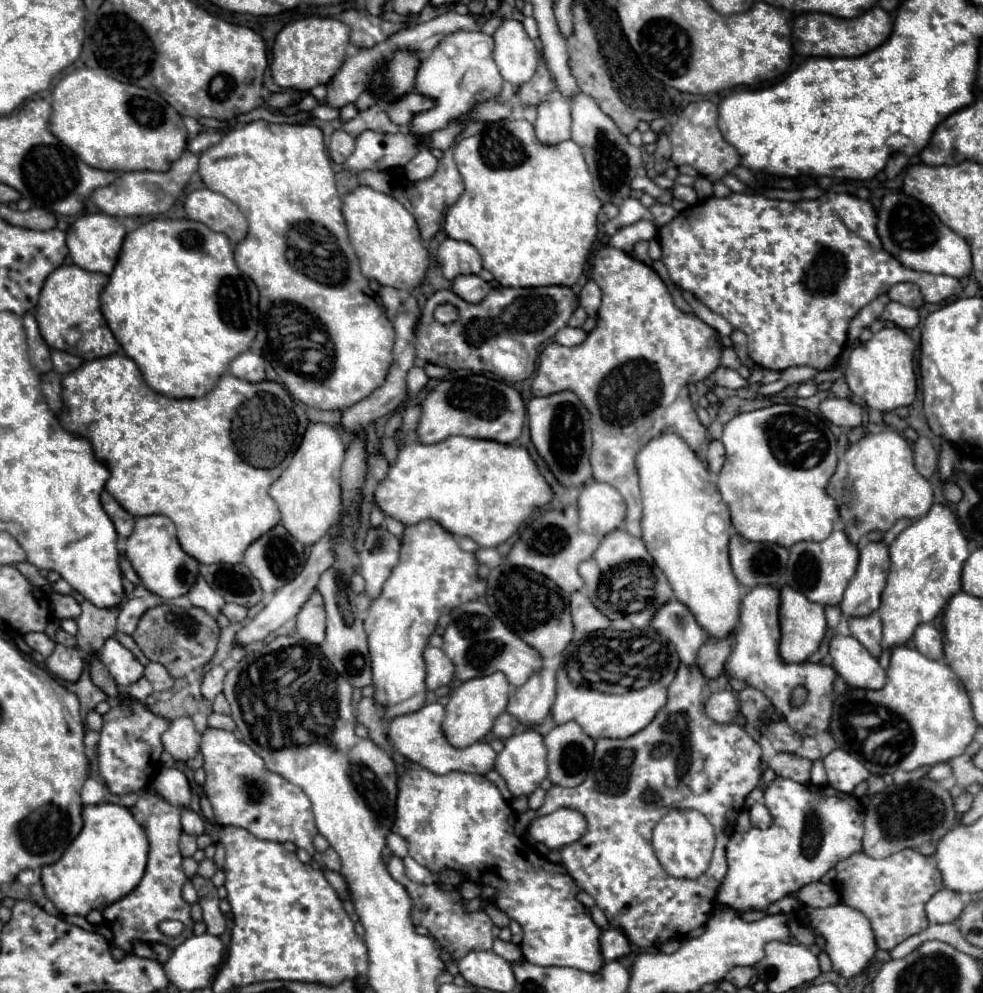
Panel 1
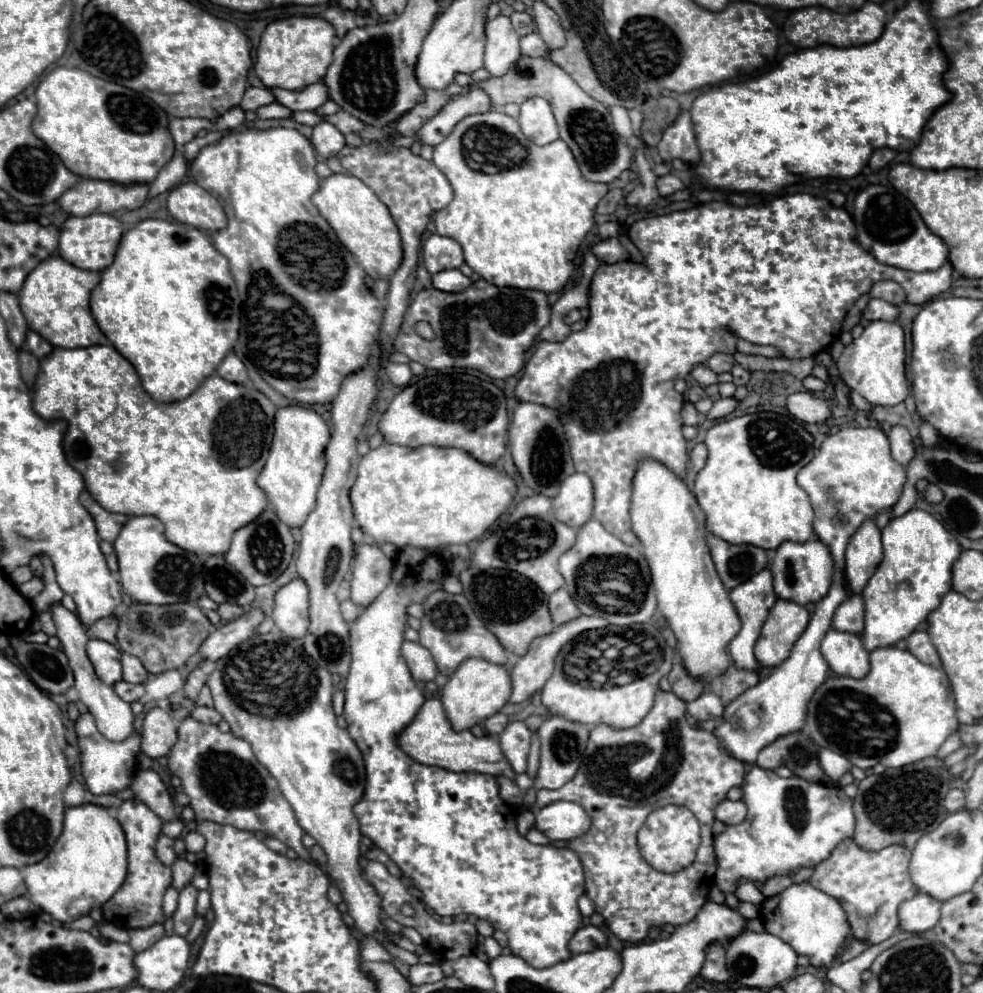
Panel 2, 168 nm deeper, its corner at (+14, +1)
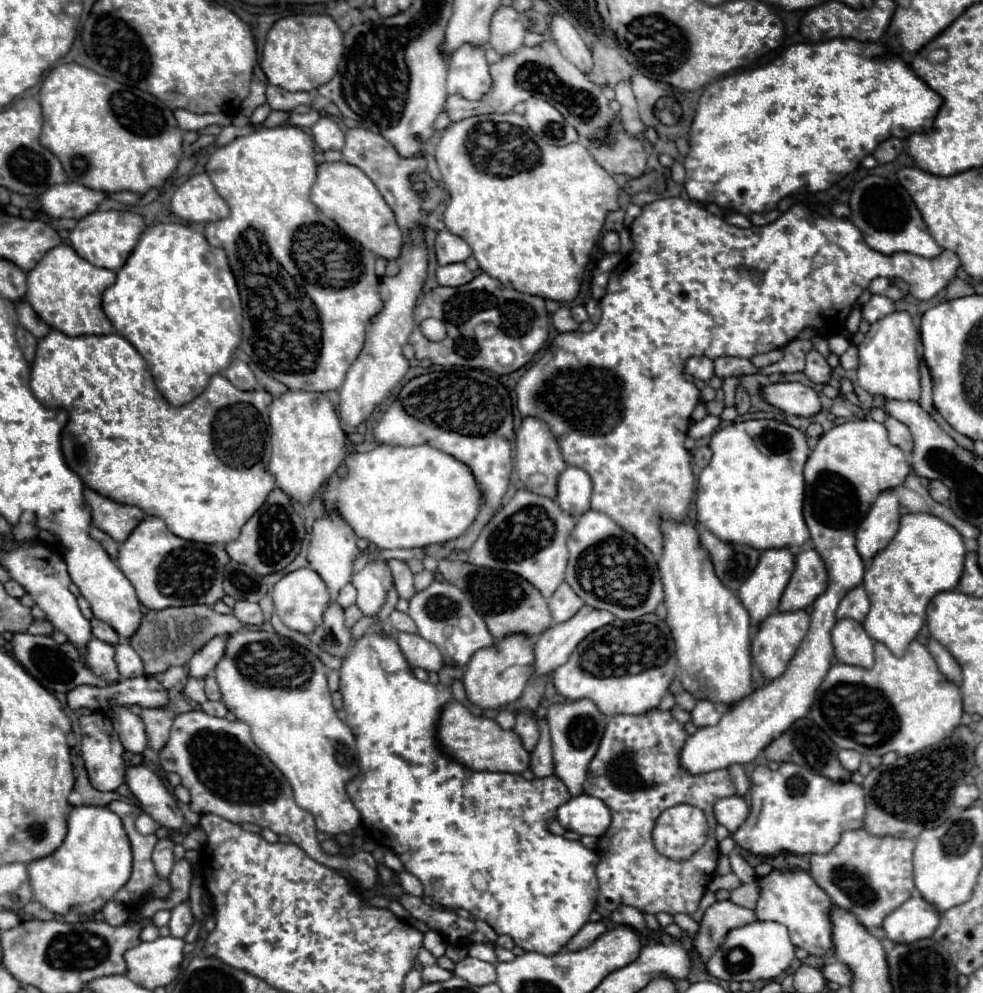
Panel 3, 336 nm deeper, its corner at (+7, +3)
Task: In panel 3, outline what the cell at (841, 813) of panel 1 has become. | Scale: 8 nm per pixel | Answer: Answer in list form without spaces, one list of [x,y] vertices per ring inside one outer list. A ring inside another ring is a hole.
[[[783,762],[777,770],[757,766],[751,776],[751,814],[745,824],[733,834],[735,842],[755,856],[775,856],[781,852],[791,854],[827,854],[841,836],[841,830],[857,830],[865,818],[865,796],[863,786],[855,782],[833,782],[809,768],[793,762]]]

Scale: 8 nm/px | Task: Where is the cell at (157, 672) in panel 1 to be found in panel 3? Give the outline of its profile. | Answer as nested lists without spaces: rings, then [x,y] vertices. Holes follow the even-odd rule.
[[[127,640],[115,644],[115,662],[121,678],[133,678],[137,674],[143,674],[143,662]]]

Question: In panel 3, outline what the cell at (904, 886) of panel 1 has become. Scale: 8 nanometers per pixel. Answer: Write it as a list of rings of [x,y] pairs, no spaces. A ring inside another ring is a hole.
[[[865,828],[859,830],[847,830],[841,834],[841,840],[837,846],[827,852],[827,854],[811,854],[809,856],[809,874],[813,880],[831,896],[831,900],[847,910],[853,910],[861,924],[871,928],[871,926],[881,926],[881,918],[889,914],[889,910],[897,910],[905,898],[909,898],[915,890],[913,884],[913,840],[907,838],[895,838],[895,836],[873,836]]]

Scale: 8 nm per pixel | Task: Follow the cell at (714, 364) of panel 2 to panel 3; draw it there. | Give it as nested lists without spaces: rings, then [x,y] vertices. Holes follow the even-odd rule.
[[[717,358],[715,360],[715,376],[729,378],[729,376],[743,376],[743,374],[757,374],[759,368],[751,364],[747,358]]]

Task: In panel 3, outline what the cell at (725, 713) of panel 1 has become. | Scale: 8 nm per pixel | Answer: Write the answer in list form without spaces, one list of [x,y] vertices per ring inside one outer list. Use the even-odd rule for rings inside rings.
[[[699,700],[695,704],[695,708],[691,710],[691,720],[699,728],[715,726],[725,712],[727,712],[725,704],[717,704],[717,702],[709,702],[709,700]]]

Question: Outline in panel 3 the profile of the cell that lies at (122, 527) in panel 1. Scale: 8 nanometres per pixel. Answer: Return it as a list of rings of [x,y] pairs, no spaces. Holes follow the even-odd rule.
[[[91,488],[83,490],[83,498],[91,508],[91,522],[99,530],[107,532],[113,540],[125,542],[133,528],[145,518],[145,512],[137,506],[119,504],[111,498],[97,494]]]

